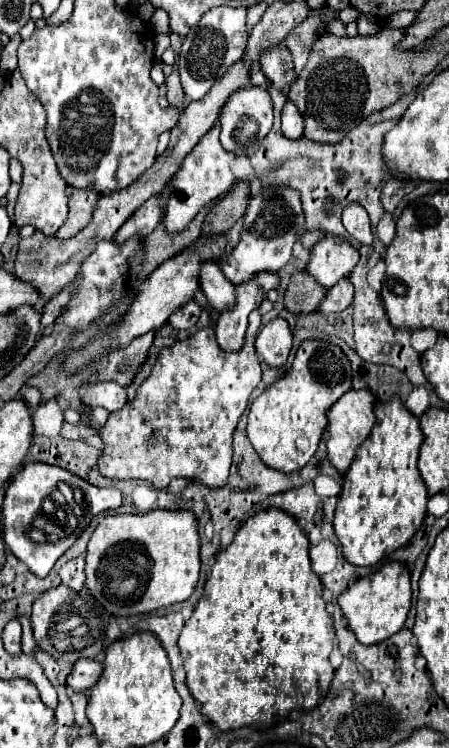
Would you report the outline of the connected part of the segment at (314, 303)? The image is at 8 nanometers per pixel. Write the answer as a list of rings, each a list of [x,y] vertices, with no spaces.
[[[296,270],[284,294],[284,308],[292,314],[310,314],[318,310],[326,288],[320,286],[306,270]]]

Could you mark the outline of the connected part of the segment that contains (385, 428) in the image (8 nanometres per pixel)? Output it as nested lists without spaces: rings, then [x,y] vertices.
[[[400,398],[376,404],[374,412],[376,422],[372,434],[362,442],[362,446],[356,452],[356,460],[344,474],[344,488],[338,496],[338,506],[334,514],[334,532],[340,540],[342,556],[354,566],[374,566],[384,556],[406,546],[414,532],[422,526],[428,502],[428,490],[416,466],[418,450],[422,446],[422,430],[418,426],[418,418],[406,410]]]

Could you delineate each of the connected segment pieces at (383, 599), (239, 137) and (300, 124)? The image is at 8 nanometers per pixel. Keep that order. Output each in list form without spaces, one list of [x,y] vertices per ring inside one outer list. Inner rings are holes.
[[[390,562],[382,566],[376,574],[360,578],[350,588],[346,588],[338,596],[338,606],[342,608],[342,614],[348,620],[348,626],[356,634],[358,642],[372,646],[388,640],[404,626],[410,612],[410,600],[412,588],[408,568],[400,562]]]
[[[250,86],[234,92],[220,110],[220,142],[236,156],[252,156],[272,128],[272,100],[264,86]]]
[[[286,100],[284,104],[284,110],[282,110],[282,132],[286,138],[302,138],[304,136],[304,120],[302,120],[302,114],[298,112],[296,104]]]

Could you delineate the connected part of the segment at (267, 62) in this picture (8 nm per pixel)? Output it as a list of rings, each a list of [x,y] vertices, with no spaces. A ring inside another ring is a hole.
[[[272,44],[260,58],[260,68],[284,96],[288,96],[292,80],[296,80],[294,64],[292,64],[292,54],[286,46],[282,44]]]

